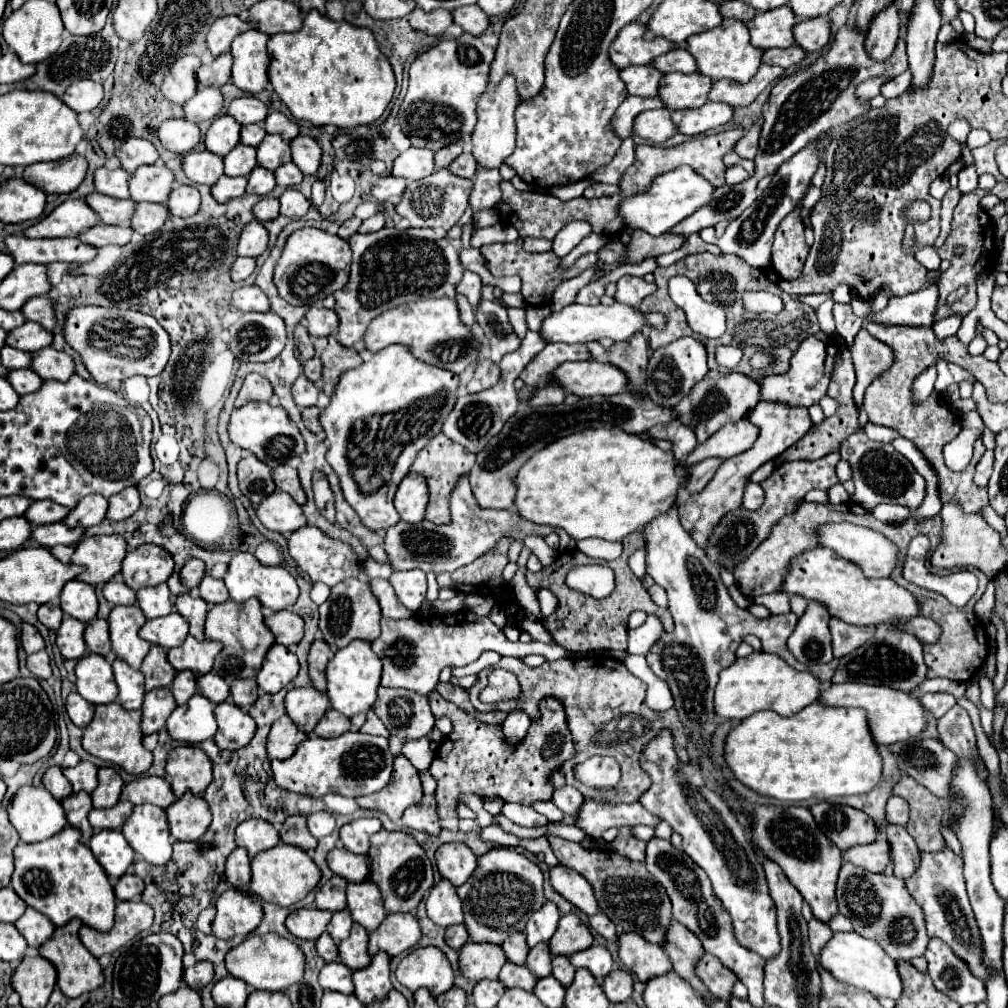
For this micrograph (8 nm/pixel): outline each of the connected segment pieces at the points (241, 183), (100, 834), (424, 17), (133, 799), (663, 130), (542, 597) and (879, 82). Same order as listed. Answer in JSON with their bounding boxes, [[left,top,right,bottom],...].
[[212,175,248,203],[90,831,134,883],[408,7,452,35],[122,777,176,809],[634,109,678,143],[538,589,558,617],[856,75,890,101]]

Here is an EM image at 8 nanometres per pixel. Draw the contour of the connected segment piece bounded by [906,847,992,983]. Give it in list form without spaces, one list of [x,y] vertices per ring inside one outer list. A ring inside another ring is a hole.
[[[944,849],[940,853],[922,853],[922,863],[912,877],[906,879],[906,887],[914,901],[926,913],[926,927],[930,937],[938,937],[954,951],[958,959],[962,959],[974,977],[980,977],[984,983],[990,979],[992,969],[984,963],[984,947],[980,929],[976,925],[976,917],[972,913],[966,883],[962,877],[962,857],[954,855],[952,849]]]

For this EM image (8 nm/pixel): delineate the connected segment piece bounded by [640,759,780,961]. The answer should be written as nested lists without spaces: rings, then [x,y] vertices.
[[[664,759],[662,765],[662,779],[654,777],[652,787],[640,795],[640,803],[668,821],[672,829],[682,835],[684,853],[708,873],[714,893],[730,913],[738,943],[766,961],[774,959],[780,953],[776,907],[768,895],[764,869],[750,847],[746,829],[736,821],[728,805],[724,805],[724,801],[712,791],[698,765],[682,763],[680,759]]]

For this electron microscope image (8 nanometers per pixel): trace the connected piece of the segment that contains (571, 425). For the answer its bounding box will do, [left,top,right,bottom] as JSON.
[470,391,676,509]

